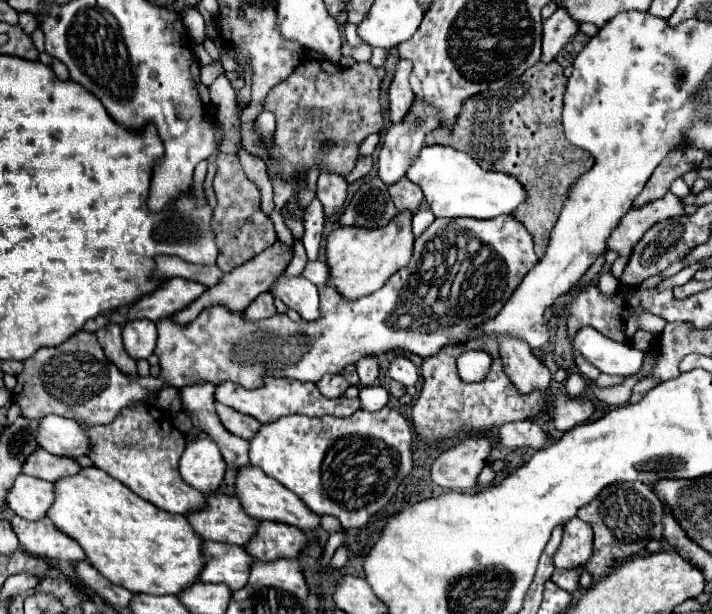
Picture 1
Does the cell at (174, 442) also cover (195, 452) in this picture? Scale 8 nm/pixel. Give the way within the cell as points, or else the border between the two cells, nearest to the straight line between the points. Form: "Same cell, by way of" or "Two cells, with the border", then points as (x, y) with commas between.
Two cells, with the border (188, 442), (179, 463), (181, 477), (190, 486), (207, 495)

